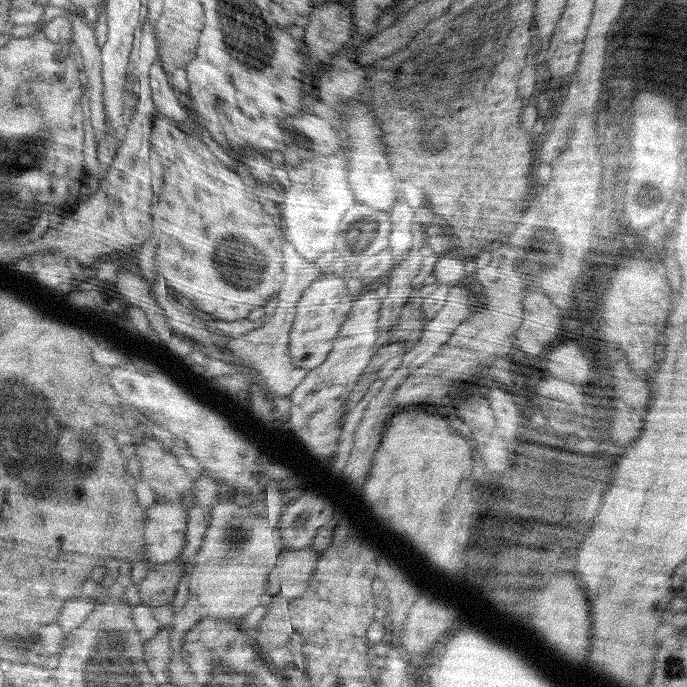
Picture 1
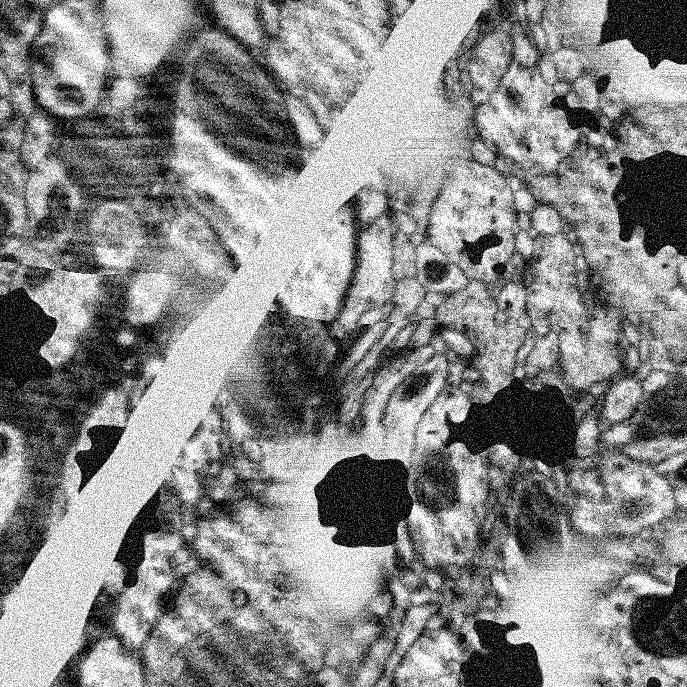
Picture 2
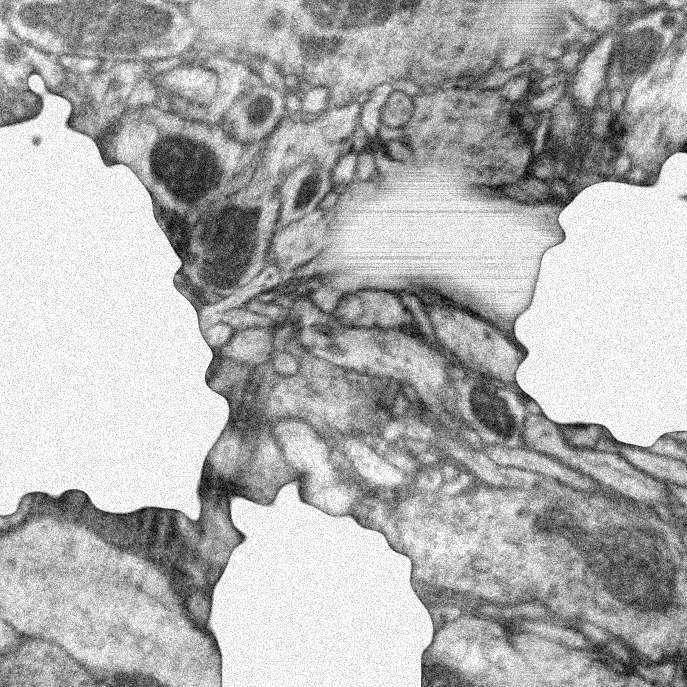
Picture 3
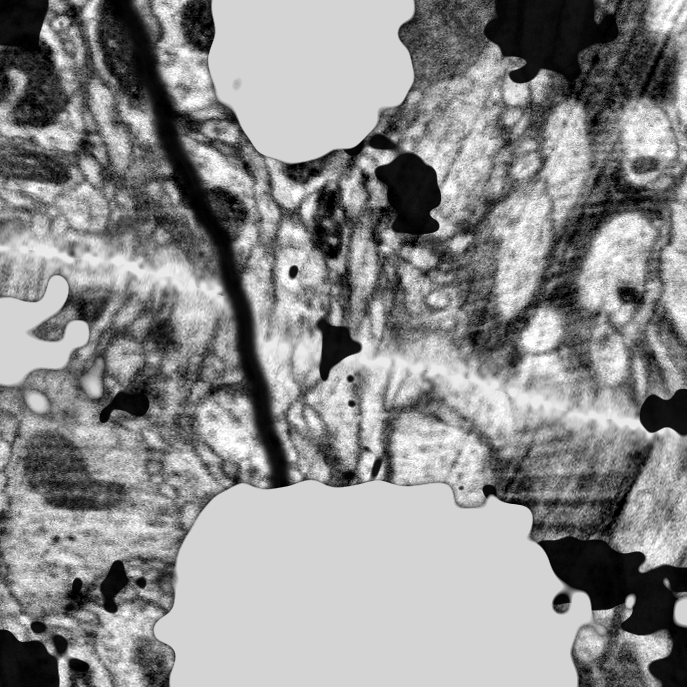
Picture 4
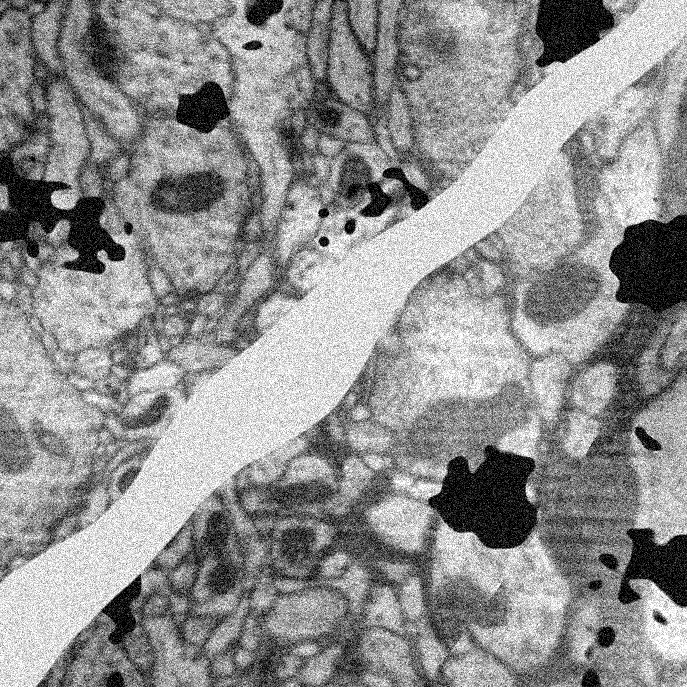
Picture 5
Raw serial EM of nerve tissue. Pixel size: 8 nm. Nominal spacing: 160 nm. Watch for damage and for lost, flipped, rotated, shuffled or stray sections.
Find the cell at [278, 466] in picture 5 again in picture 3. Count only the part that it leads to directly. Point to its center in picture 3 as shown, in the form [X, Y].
[297, 246]

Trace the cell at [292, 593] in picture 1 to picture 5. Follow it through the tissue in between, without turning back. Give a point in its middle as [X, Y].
[301, 616]

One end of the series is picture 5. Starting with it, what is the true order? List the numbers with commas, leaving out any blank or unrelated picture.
5, 3, 1, 4, 2

